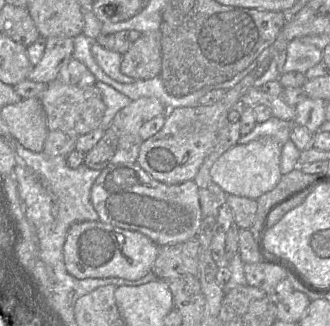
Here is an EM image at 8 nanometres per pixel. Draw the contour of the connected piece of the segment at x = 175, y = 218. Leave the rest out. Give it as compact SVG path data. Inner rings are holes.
M137 162L110 163L101 170L91 189L91 200L101 222L138 231L149 237L158 247L197 238L200 230L202 212L195 181L165 184L153 179Z

